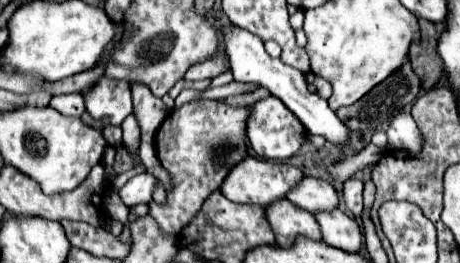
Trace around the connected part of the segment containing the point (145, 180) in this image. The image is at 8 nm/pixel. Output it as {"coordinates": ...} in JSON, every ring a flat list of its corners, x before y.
{"coordinates":[[141,173,129,179,127,185,119,191,119,195,127,207,133,207,137,203,149,203,157,183,159,179,155,179,151,173]]}

